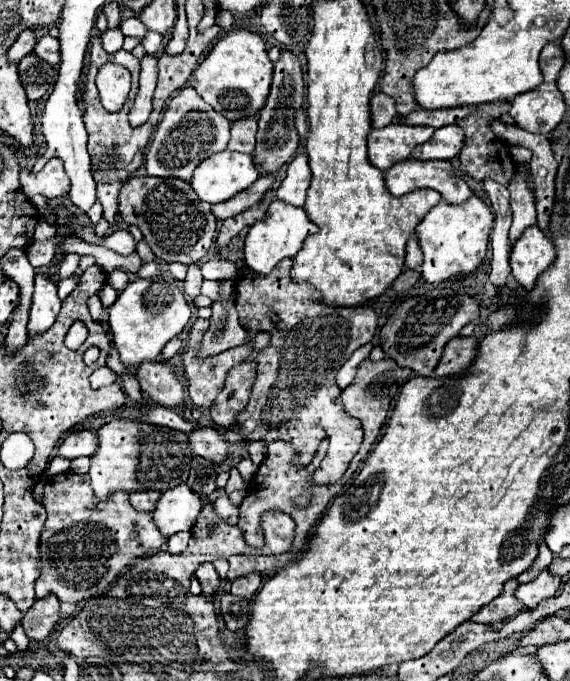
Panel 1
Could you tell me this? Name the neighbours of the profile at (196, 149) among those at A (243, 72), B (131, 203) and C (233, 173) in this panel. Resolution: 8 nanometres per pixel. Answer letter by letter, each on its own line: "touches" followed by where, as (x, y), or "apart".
A: touches (209, 103)
B: touches (167, 178)
C: touches (204, 159)

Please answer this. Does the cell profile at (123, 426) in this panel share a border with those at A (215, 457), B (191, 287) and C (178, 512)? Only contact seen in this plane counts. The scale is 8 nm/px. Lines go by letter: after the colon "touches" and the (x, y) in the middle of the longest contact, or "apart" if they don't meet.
A: touches (190, 446)
B: apart
C: touches (173, 487)

